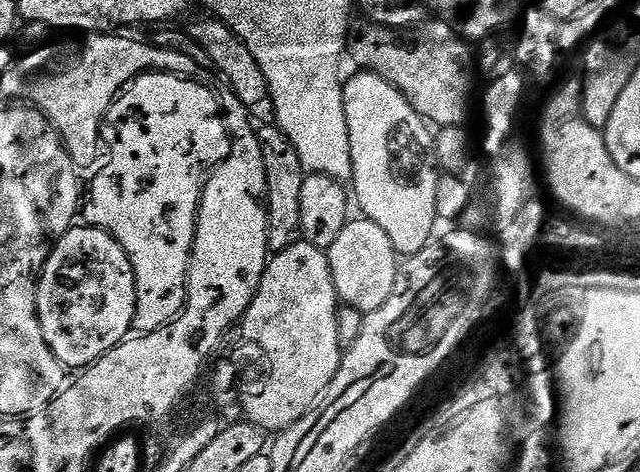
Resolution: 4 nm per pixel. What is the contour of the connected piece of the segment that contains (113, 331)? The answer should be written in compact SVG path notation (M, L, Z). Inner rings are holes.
M75 225L49 254L37 282L36 305L44 339L62 367L85 370L132 332L137 290L130 258L105 230Z

